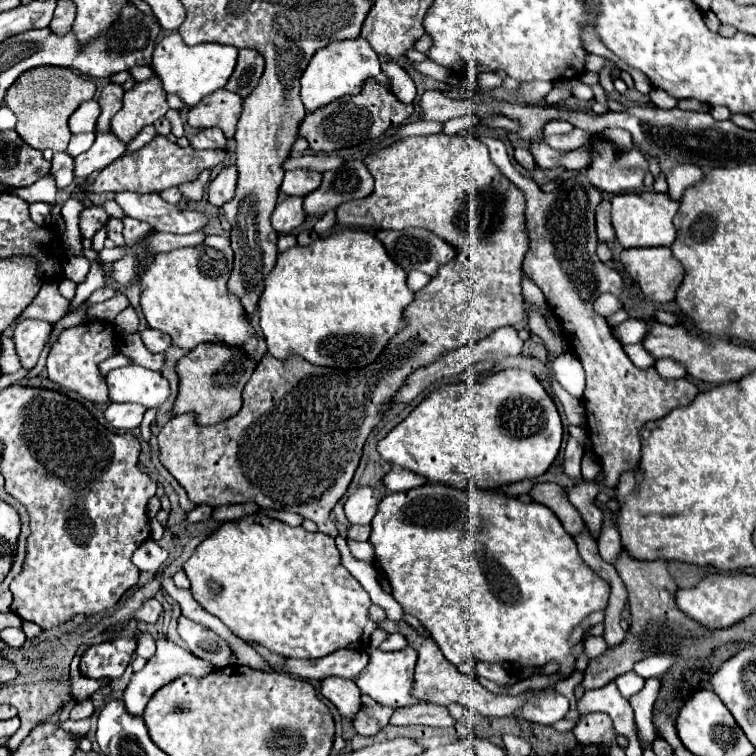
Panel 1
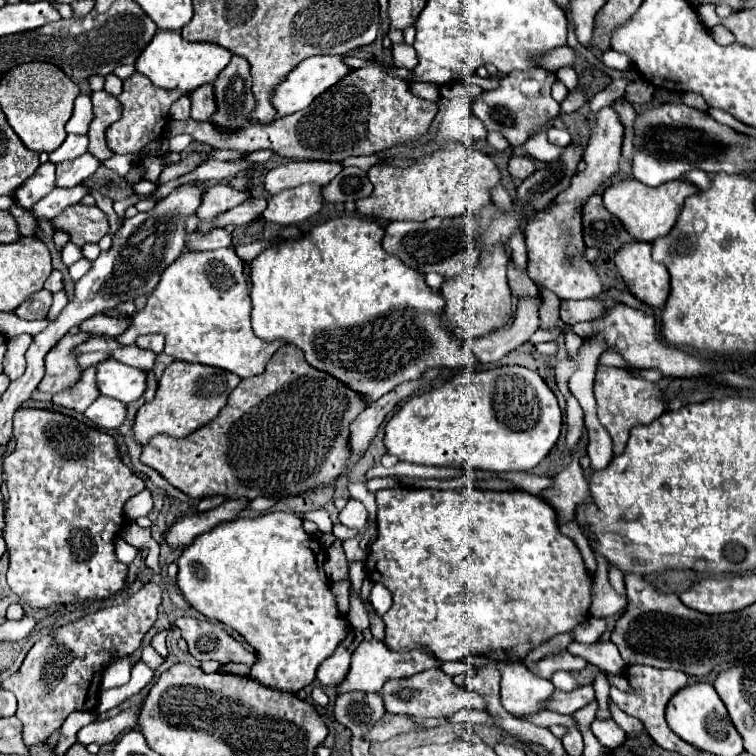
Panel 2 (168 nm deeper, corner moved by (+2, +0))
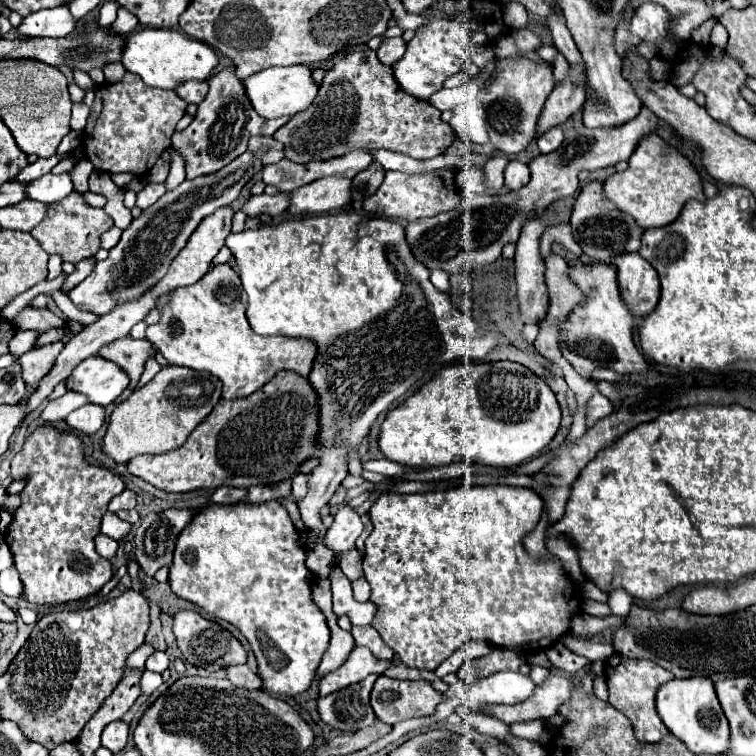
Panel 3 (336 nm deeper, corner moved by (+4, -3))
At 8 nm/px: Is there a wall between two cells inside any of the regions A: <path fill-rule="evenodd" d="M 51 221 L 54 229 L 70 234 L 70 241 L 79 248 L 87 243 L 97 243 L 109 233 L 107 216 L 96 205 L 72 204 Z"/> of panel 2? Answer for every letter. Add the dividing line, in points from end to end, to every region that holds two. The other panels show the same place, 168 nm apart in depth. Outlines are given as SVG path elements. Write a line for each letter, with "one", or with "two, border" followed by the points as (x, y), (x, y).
A: one

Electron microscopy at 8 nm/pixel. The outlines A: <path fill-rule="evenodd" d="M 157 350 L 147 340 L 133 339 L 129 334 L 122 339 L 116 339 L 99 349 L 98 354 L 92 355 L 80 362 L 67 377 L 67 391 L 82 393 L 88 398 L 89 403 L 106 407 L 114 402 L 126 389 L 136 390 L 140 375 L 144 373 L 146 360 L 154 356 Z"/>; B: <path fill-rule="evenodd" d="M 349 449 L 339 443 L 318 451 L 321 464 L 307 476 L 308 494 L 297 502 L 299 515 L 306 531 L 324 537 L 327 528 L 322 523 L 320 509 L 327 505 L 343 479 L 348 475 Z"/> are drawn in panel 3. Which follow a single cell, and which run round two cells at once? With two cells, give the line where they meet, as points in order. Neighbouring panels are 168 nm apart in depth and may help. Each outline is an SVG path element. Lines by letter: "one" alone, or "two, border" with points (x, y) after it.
A: two, border (97, 354), (112, 360), (123, 371), (128, 378), (128, 387)
B: one

